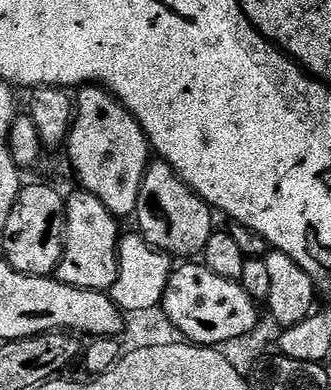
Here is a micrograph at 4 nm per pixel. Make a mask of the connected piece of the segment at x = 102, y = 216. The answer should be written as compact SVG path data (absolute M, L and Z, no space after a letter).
M83 190L68 192L66 196L66 238L64 239L64 257L56 268L55 279L66 286L82 290L108 292L118 278L118 258L116 251L122 235L121 221L102 206L94 194Z

